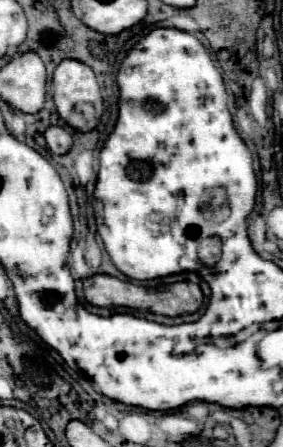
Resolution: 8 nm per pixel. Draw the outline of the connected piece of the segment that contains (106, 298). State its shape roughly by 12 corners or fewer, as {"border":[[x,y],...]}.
{"border":[[110,275],[84,279],[90,305],[130,307],[176,317],[202,305],[190,281],[166,291]]}

